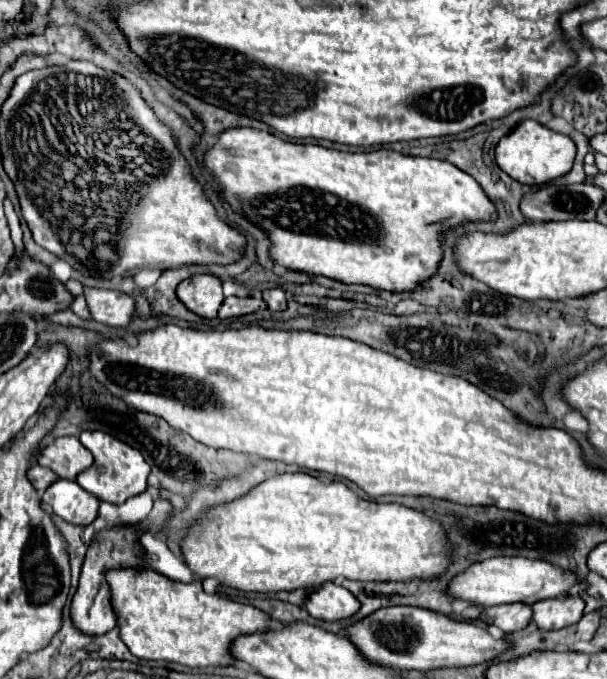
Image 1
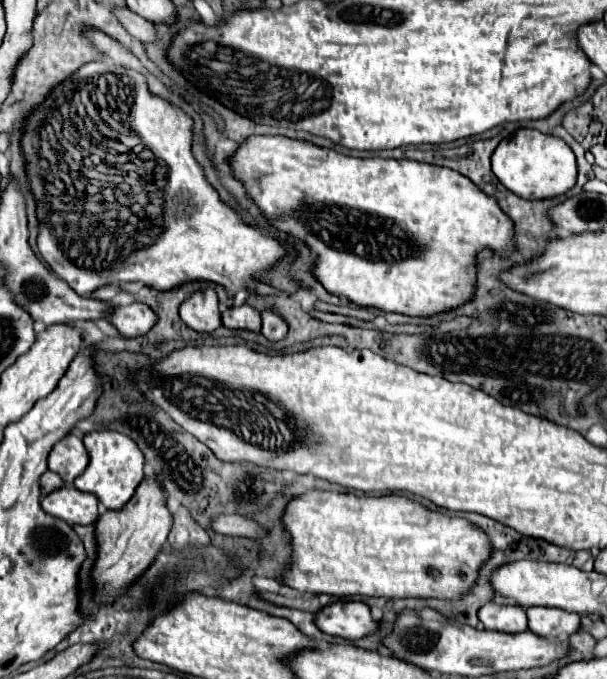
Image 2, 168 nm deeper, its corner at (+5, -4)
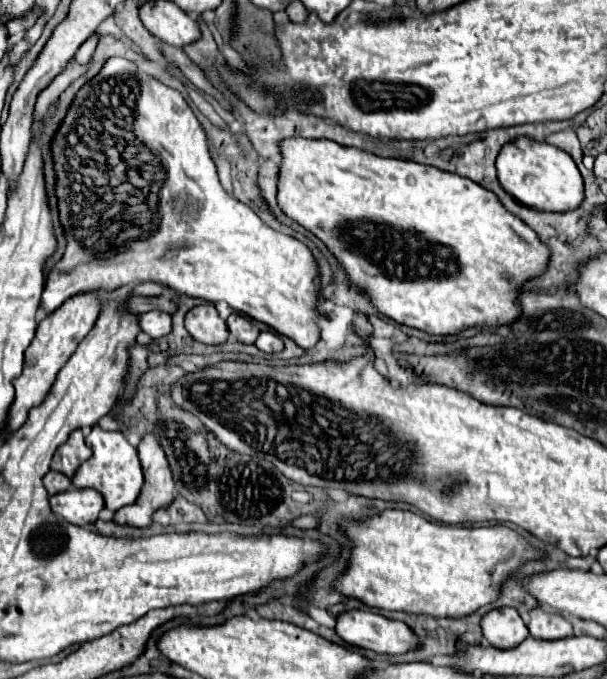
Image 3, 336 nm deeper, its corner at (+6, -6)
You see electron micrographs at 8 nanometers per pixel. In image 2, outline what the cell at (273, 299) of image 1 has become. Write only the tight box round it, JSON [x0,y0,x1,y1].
[261,308,287,340]

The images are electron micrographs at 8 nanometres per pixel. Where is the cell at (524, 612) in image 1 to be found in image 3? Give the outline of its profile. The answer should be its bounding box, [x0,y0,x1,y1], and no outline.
[480,608,528,650]

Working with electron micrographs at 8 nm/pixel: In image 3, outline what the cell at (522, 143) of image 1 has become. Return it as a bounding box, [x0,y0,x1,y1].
[496,138,582,212]

